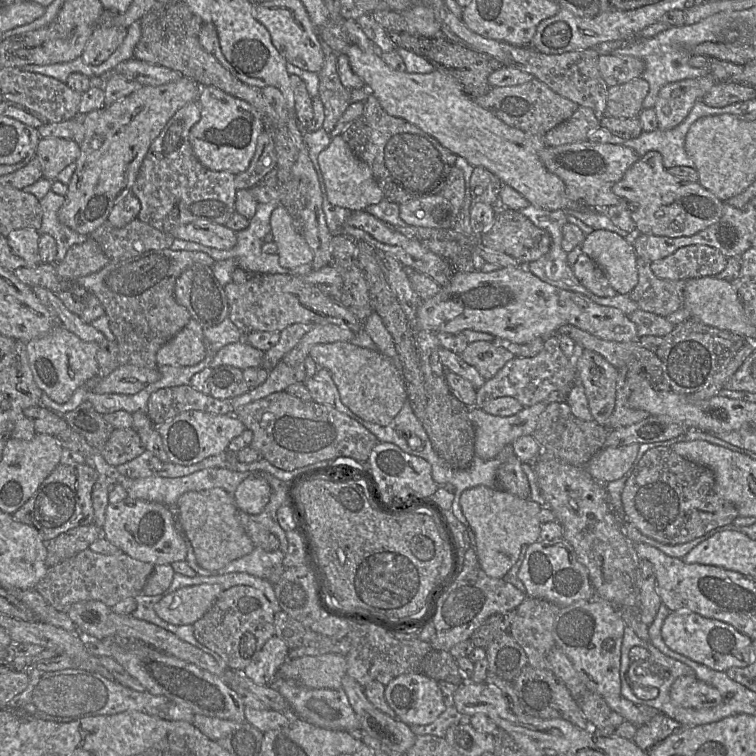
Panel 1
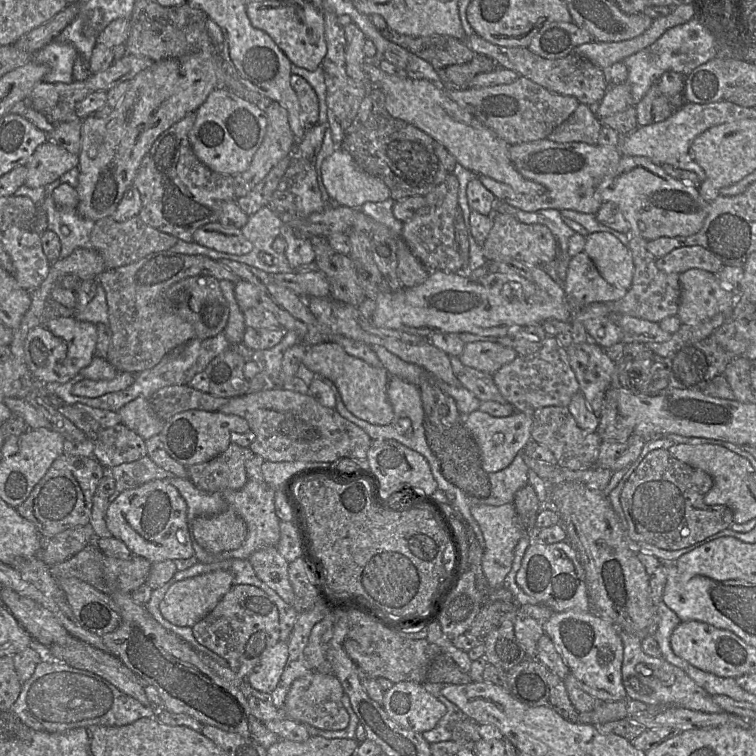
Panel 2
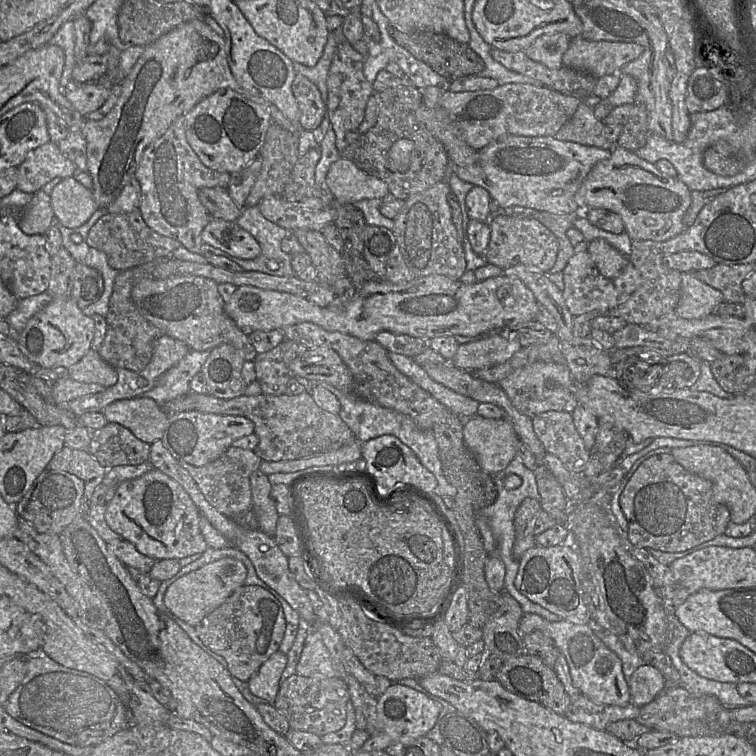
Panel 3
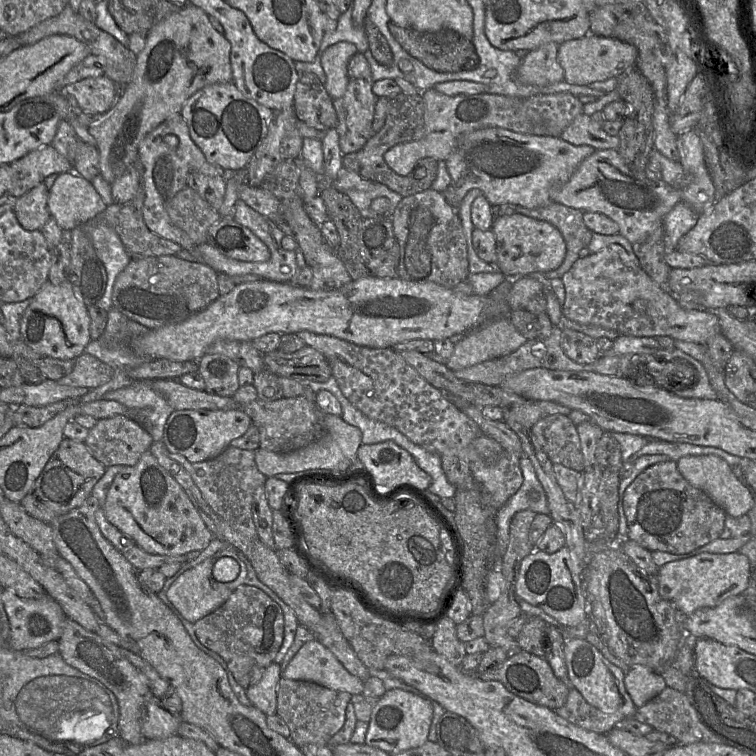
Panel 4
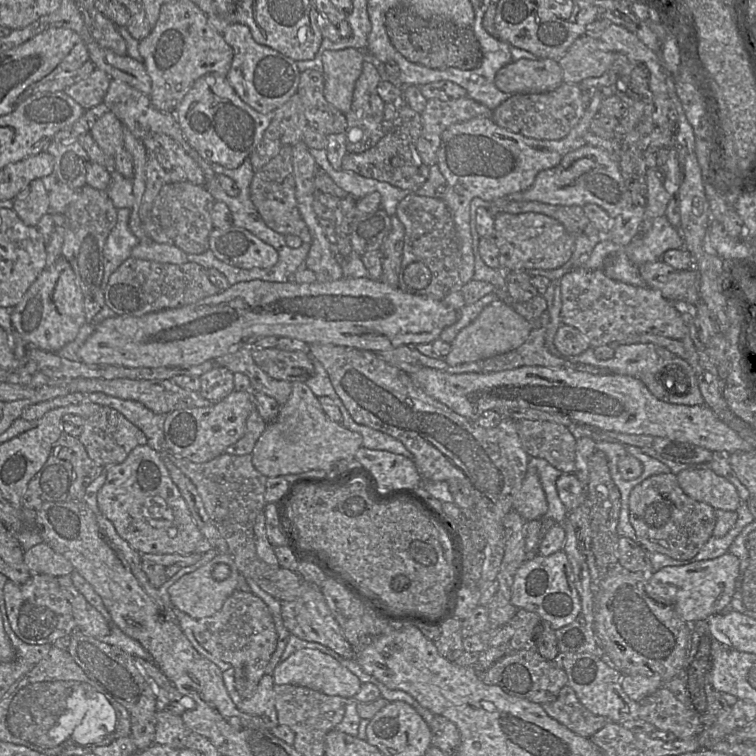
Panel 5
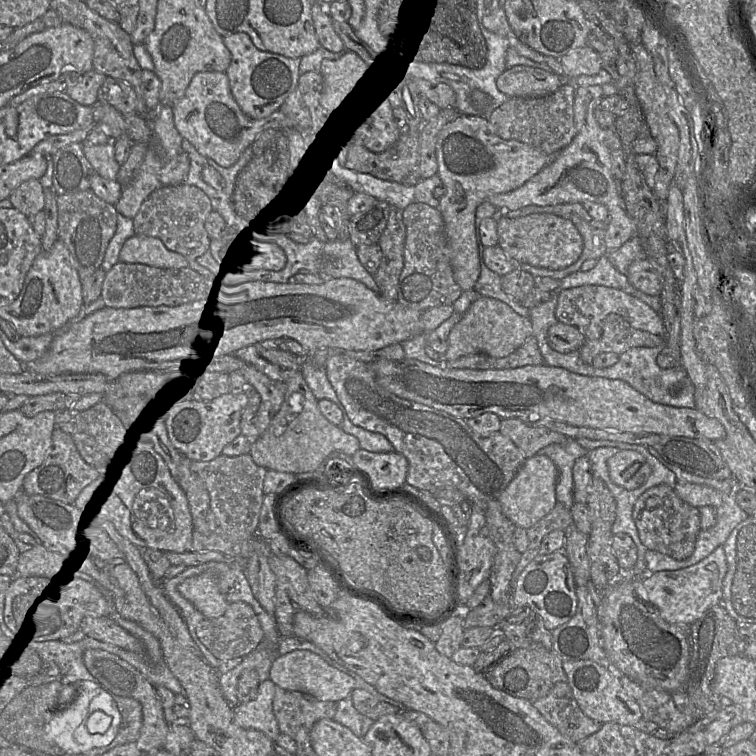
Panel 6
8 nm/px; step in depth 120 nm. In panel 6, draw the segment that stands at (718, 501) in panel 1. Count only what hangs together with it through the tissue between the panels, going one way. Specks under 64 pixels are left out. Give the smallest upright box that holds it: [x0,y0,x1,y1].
[632,484,701,560]

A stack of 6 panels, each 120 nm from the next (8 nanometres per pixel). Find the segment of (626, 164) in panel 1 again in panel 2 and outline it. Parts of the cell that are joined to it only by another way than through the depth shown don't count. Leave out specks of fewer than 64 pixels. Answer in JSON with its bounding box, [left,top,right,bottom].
[476,138,622,214]

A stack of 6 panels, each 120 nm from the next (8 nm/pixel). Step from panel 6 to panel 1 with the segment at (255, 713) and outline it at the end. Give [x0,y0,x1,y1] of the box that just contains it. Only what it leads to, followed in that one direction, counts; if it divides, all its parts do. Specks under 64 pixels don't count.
[243,635,288,686]

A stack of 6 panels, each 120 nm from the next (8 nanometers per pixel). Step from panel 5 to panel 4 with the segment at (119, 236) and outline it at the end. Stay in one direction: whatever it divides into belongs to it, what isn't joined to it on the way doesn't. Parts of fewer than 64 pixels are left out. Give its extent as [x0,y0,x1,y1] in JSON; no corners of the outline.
[85,203,131,311]

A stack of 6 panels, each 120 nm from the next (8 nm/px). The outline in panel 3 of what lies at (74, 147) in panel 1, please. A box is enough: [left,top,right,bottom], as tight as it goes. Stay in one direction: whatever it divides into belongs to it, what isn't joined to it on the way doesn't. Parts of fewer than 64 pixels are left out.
[17,141,81,194]

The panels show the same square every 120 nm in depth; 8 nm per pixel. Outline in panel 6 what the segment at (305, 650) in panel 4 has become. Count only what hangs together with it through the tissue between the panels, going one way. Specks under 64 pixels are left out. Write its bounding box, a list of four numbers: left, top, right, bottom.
[269,650,355,702]

